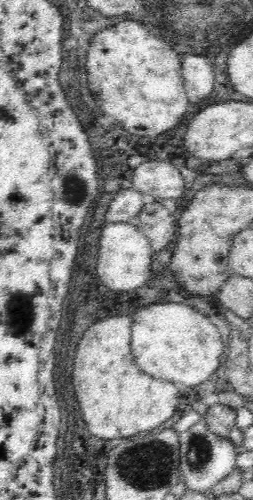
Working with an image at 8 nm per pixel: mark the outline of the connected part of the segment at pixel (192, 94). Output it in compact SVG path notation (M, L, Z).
M198 54L182 56L182 74L186 82L186 98L196 104L210 96L214 90L214 68L212 64Z

